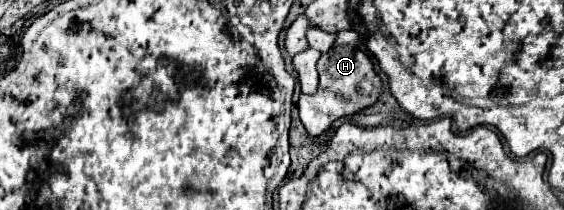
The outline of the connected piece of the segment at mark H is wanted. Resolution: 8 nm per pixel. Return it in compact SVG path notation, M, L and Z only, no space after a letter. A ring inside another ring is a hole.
M339 31L337 33L337 41L333 43L331 51L327 51L325 55L321 55L317 69L319 69L319 89L315 95L305 95L301 93L299 97L299 117L307 129L309 135L321 135L327 127L331 127L333 121L341 119L341 117L349 117L355 113L361 113L363 109L375 105L383 93L383 81L375 71L375 65L371 61L371 57L365 51L363 45L363 35L359 35L357 31ZM363 79L369 79L375 89L369 97L363 97L359 93L359 83Z

